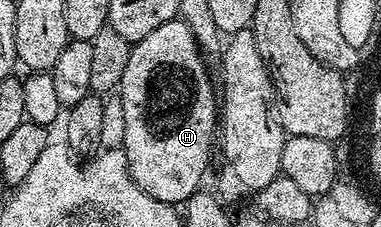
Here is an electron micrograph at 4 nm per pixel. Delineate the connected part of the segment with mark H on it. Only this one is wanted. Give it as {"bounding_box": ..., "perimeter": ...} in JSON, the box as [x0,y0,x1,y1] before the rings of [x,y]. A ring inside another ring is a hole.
{"bounding_box":[119,17,219,205],"perimeter":[[[179,17],[159,25],[159,29],[155,29],[152,33],[147,33],[147,37],[143,37],[139,42],[132,44],[132,49],[133,52],[127,61],[127,70],[123,73],[123,81],[119,88],[119,98],[123,101],[123,117],[127,124],[123,150],[127,157],[129,172],[133,180],[139,185],[139,189],[143,189],[143,193],[147,193],[152,199],[181,205],[202,186],[201,178],[204,177],[205,170],[209,167],[209,154],[212,153],[213,147],[215,151],[215,136],[219,131],[219,99],[215,94],[215,83],[214,80],[213,83],[209,80],[211,72],[205,66],[205,59],[201,55],[201,50],[197,48],[197,42],[191,33],[191,29],[187,29],[187,25]]]}

